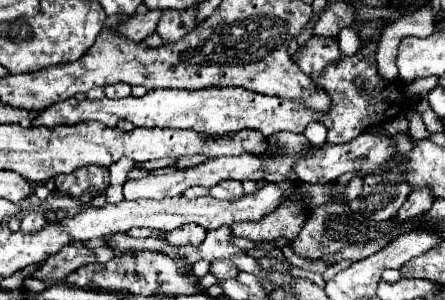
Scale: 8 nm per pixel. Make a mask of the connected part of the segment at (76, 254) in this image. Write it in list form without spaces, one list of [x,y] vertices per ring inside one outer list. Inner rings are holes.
[[[64,247],[58,251],[58,255],[52,255],[36,273],[34,277],[42,281],[62,281],[72,271],[86,263],[106,263],[108,259],[114,259],[112,247],[100,247],[100,249],[82,249],[82,247]]]

